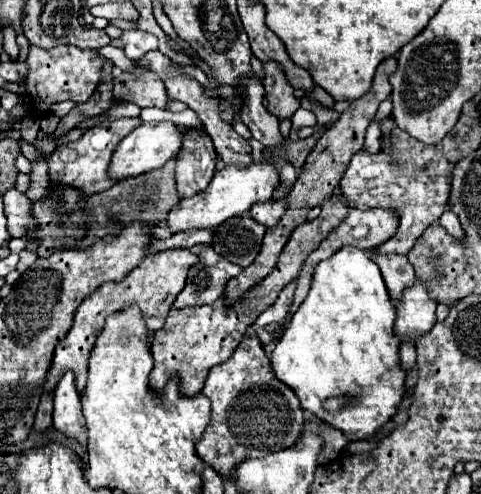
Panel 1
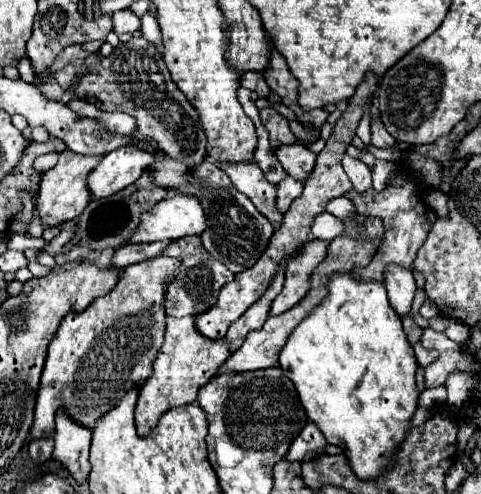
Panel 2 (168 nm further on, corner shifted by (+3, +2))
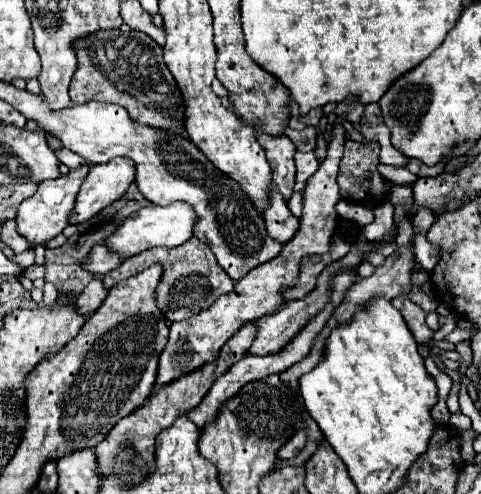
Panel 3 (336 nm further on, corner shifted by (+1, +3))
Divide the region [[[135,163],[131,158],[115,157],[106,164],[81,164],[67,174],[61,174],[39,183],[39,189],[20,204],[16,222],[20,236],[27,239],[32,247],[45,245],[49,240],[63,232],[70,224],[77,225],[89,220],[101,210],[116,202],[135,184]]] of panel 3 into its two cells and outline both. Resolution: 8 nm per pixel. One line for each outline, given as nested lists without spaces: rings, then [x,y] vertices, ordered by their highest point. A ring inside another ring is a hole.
[[[115,157],[106,164],[90,165],[76,198],[70,224],[77,225],[89,220],[122,198],[135,184],[135,173],[135,163],[127,157]]]
[[[89,163],[81,164],[75,170],[69,170],[67,174],[61,174],[50,180],[39,183],[39,189],[34,196],[30,196],[20,204],[16,222],[20,236],[27,239],[32,247],[45,245],[49,240],[63,232],[70,225],[70,217],[74,213],[76,198],[80,192],[81,184],[89,173]]]

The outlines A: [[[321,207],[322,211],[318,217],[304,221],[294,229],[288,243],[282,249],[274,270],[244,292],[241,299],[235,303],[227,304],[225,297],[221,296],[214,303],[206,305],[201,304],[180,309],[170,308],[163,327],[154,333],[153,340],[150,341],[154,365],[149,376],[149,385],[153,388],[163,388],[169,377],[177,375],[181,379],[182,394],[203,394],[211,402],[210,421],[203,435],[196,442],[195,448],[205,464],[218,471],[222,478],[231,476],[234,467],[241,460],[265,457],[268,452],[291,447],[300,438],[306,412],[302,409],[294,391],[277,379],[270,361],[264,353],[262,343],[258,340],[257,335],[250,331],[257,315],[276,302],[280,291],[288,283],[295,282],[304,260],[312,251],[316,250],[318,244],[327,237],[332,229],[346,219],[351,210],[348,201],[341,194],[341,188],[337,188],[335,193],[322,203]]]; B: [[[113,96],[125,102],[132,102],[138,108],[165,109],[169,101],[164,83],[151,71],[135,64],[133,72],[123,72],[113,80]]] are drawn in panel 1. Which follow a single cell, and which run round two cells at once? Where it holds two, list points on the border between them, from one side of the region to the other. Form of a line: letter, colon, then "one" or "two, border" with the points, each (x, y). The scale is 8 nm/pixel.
A: two, border (250, 332), (241, 339), (228, 358), (216, 364), (207, 373), (201, 393)
B: one

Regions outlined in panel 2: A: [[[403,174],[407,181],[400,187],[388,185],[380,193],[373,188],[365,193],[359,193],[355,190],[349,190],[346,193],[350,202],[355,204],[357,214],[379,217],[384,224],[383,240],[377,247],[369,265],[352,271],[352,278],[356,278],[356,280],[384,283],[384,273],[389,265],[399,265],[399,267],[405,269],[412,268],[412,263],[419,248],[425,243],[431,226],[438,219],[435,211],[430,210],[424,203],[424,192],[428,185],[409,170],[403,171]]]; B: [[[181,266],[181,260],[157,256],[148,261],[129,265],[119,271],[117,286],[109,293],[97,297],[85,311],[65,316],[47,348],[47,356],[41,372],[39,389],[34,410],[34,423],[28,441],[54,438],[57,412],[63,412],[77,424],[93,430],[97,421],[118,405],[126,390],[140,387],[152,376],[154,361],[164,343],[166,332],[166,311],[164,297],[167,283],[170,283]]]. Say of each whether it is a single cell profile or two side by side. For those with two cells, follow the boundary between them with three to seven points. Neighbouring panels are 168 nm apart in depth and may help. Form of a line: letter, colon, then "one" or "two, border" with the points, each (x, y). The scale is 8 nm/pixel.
A: one
B: one

